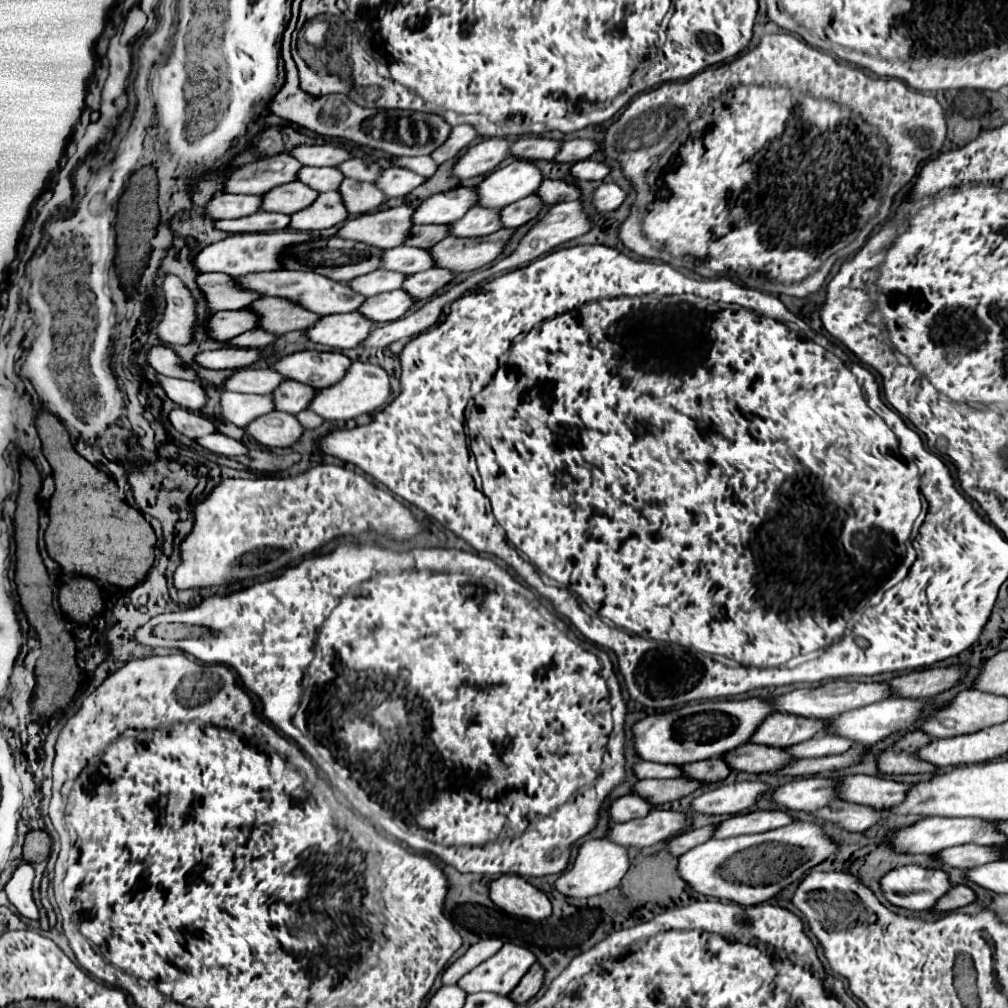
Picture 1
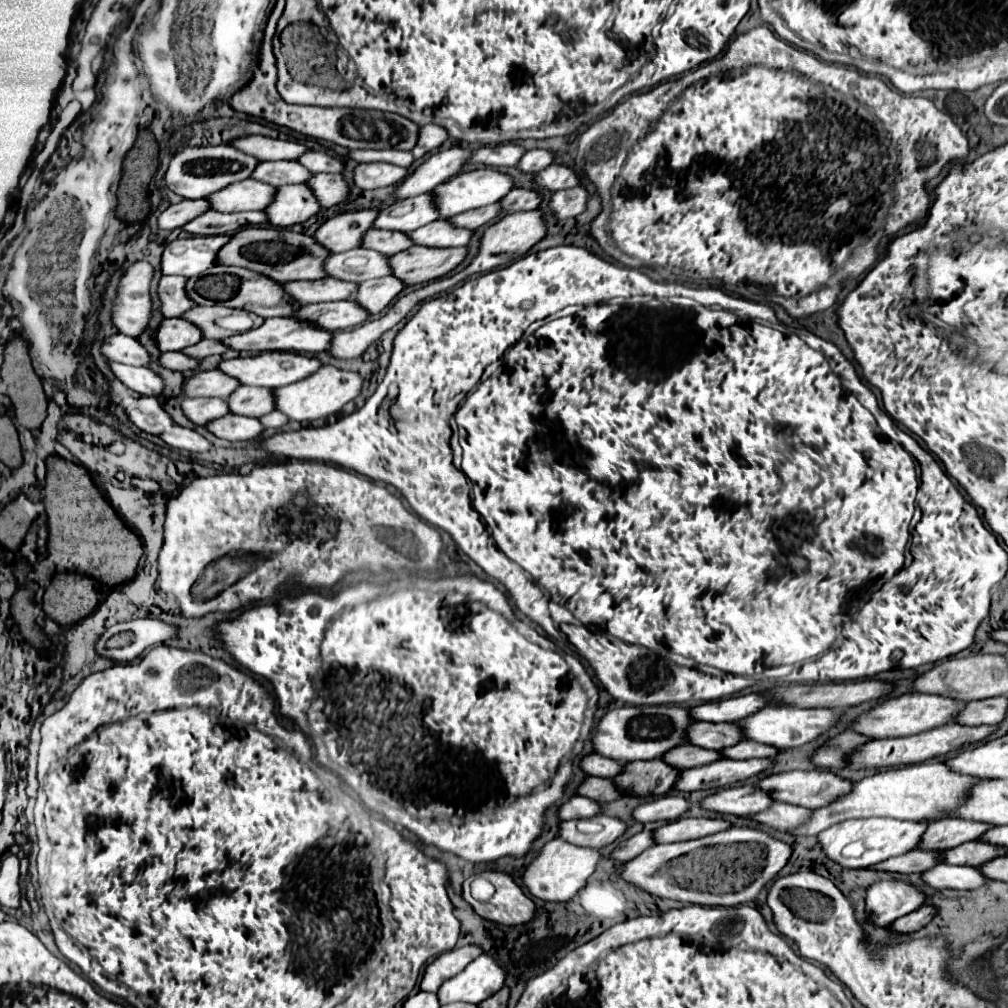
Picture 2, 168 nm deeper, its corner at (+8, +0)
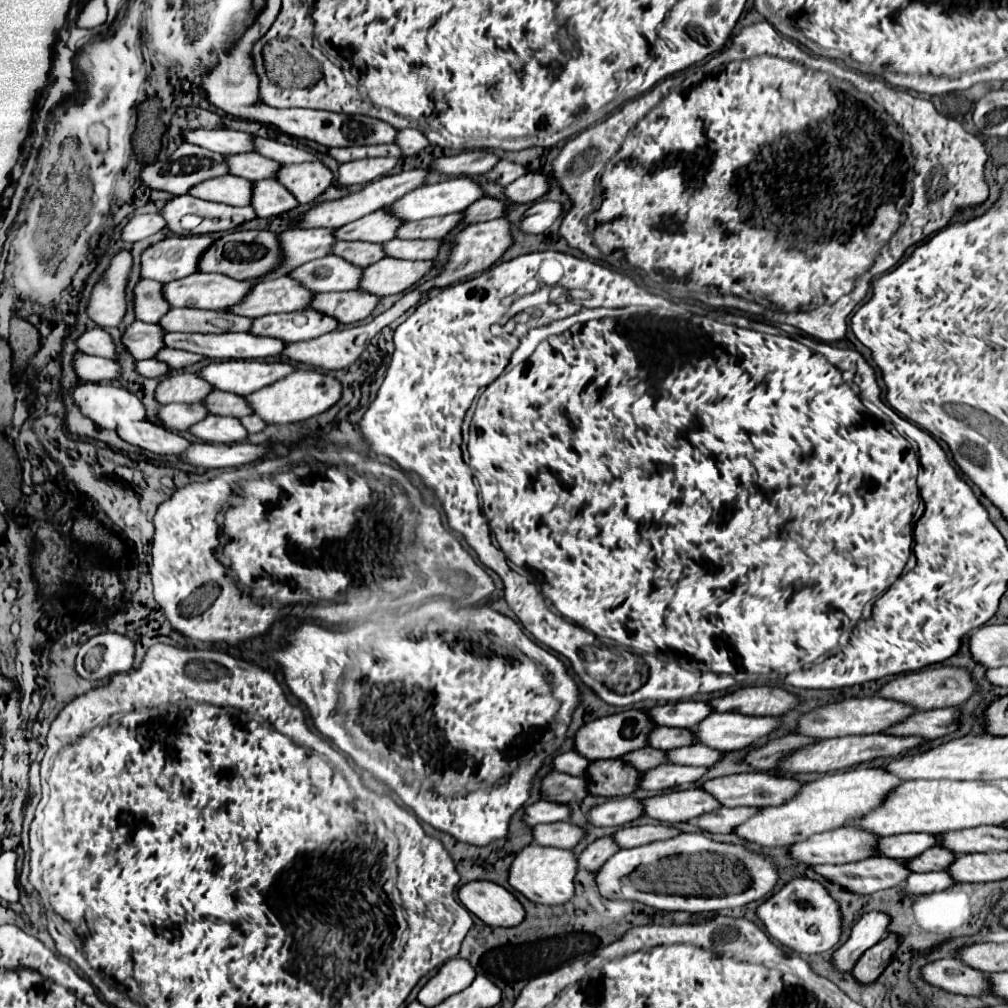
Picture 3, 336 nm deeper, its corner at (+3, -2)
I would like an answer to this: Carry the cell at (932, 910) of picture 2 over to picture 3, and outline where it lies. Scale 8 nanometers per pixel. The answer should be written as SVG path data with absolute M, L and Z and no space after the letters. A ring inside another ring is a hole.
M887 936L881 942L877 942L875 946L871 946L855 964L855 968L851 970L853 978L859 984L871 984L879 978L879 974L885 970L885 966L889 964L893 952L897 950L897 936Z

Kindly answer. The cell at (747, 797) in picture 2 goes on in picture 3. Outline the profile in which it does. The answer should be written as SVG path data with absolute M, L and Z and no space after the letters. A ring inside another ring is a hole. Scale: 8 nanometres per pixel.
M699 788L669 790L643 800L643 814L647 818L669 824L685 822L689 818L715 812L717 808L719 804L715 804L715 800L711 800L705 792L699 792Z

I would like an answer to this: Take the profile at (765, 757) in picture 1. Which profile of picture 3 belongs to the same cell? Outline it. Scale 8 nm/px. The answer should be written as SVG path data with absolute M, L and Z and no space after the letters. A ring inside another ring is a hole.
M647 746L647 748L639 748L639 750L627 752L625 756L621 756L621 760L627 762L627 764L631 764L631 766L633 766L633 764L651 764L651 766L633 766L633 768L637 768L639 772L643 772L645 768L653 768L653 766L663 764L663 762L665 762L665 752Z

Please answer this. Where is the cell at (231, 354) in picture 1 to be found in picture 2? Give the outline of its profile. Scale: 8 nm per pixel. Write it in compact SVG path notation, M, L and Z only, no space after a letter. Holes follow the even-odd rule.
M164 352L160 356L162 366L170 368L170 370L178 370L178 372L186 372L186 370L196 370L200 366L200 360L186 356L184 352Z

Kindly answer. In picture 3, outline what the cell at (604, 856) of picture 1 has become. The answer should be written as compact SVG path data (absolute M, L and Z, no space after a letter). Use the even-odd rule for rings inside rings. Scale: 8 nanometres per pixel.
M529 844L521 852L517 852L515 860L511 862L509 884L531 902L559 906L571 900L575 892L575 884L573 884L575 874L577 874L577 856L571 850Z

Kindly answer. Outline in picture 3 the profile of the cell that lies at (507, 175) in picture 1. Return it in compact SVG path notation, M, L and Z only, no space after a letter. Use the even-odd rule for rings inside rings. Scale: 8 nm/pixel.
M453 178L437 184L423 184L385 206L385 210L403 222L421 220L461 212L479 198L483 198L479 184L471 182L469 178Z

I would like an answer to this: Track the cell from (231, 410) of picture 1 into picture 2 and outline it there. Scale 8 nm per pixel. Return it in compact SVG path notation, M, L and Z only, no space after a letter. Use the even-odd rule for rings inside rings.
M186 398L182 402L182 410L192 422L206 426L212 420L226 416L230 412L230 406L228 400L222 398Z

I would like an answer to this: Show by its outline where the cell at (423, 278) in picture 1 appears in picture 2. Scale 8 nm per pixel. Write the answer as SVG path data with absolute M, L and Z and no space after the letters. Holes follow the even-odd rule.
M396 276L378 278L374 282L362 282L358 286L358 296L354 296L354 300L362 302L362 306L368 306L370 314L378 314L384 308L388 308L390 302L406 288L408 284Z

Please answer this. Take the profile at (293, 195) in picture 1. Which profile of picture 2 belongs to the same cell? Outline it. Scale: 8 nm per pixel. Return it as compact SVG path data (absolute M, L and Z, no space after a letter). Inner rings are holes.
M254 178L234 182L234 186L226 186L226 190L212 194L208 202L212 202L214 210L220 212L248 212L248 210L266 210L276 196L276 188Z

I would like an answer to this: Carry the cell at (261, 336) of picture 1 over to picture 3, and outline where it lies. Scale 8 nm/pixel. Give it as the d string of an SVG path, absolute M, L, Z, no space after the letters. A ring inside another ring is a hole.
M163 348L161 352L155 354L155 360L165 362L171 370L183 370L187 366L193 366L195 362L201 362L203 356L195 356L191 352L183 352L183 350L171 350L171 348Z

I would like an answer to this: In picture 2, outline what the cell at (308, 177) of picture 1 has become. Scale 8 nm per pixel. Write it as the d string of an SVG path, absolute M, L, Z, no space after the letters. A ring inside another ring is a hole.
M278 160L278 162L260 162L252 178L280 188L286 184L308 184L312 178L312 172L304 168L300 162Z

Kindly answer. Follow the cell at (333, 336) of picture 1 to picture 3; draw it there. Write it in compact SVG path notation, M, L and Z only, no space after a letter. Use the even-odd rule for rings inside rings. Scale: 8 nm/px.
M247 332L165 334L163 344L165 348L177 348L215 360L257 360L267 356L279 356L285 346L281 340L251 336Z

